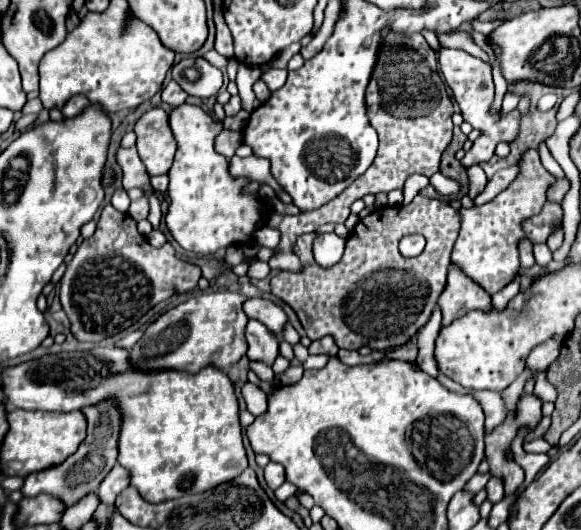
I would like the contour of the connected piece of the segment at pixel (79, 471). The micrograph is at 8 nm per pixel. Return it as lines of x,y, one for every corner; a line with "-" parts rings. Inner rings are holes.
101,402
97,406
89,406
89,408
83,410
83,414
85,414
87,424
89,424
85,442
63,464
27,476
25,478
25,486
23,486
23,494
25,496
37,496
41,492
47,492
51,496
59,496
65,504
73,506
85,494
97,490
99,484
103,482
103,478
107,476
107,472
111,472
111,468
117,462
117,438
119,438
121,414
115,408
115,404
111,404
111,402

